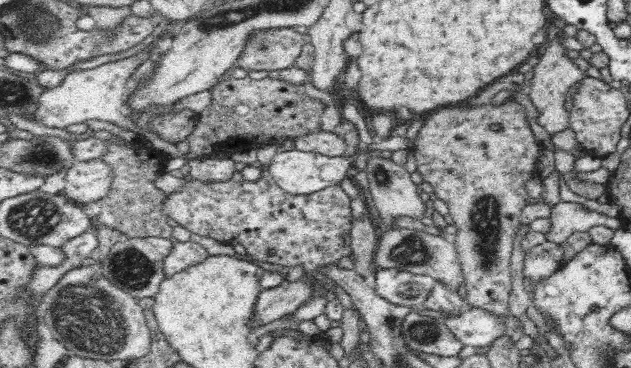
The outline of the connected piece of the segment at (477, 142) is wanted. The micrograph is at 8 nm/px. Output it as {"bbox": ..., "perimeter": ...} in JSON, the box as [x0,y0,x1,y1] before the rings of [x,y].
{"bbox":[413,101,541,318],"perimeter":[[[514,101],[504,102],[500,106],[472,104],[460,108],[444,108],[423,118],[421,131],[413,142],[417,171],[432,186],[437,198],[445,202],[456,226],[456,232],[451,239],[456,242],[462,273],[466,279],[467,306],[479,308],[497,318],[510,315],[509,266],[514,250],[514,237],[521,224],[520,214],[530,198],[526,182],[539,177],[538,158],[541,145],[536,142],[526,113],[526,108],[520,102]]]}

